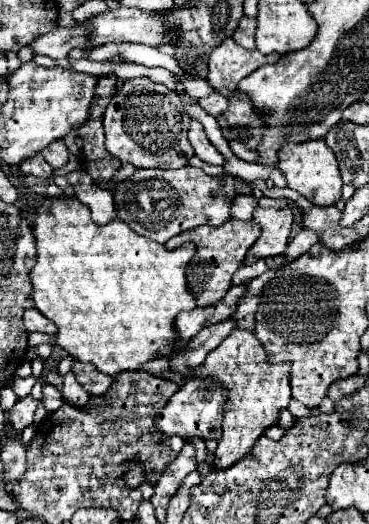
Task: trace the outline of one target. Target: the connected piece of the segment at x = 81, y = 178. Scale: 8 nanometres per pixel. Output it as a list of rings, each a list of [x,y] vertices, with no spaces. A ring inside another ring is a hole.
[[[85,169],[71,171],[67,175],[67,179],[69,179],[69,183],[73,183],[77,199],[91,209],[93,221],[97,225],[105,225],[105,223],[109,223],[109,221],[113,221],[117,217],[113,193],[103,189],[103,187],[99,187],[99,185],[91,185],[93,181],[89,179]]]

